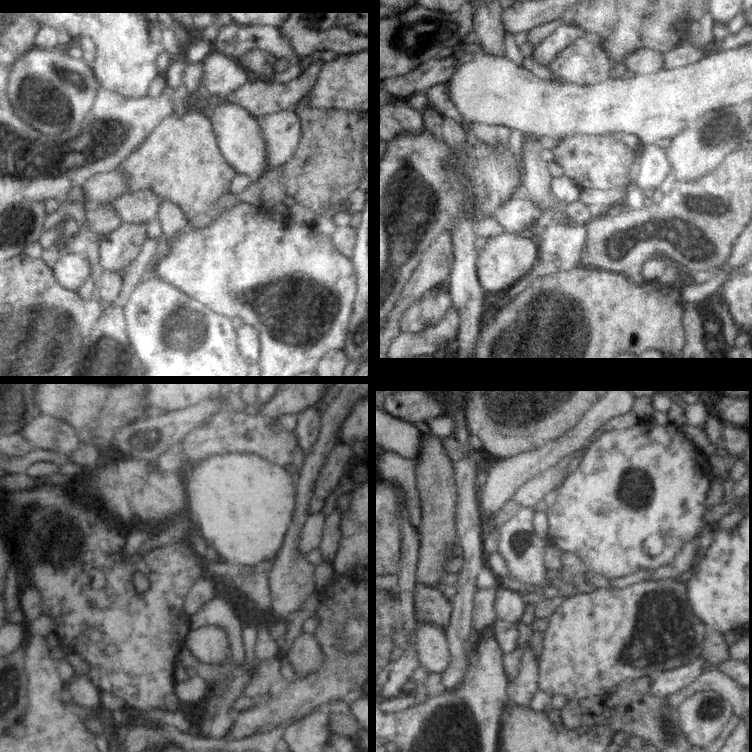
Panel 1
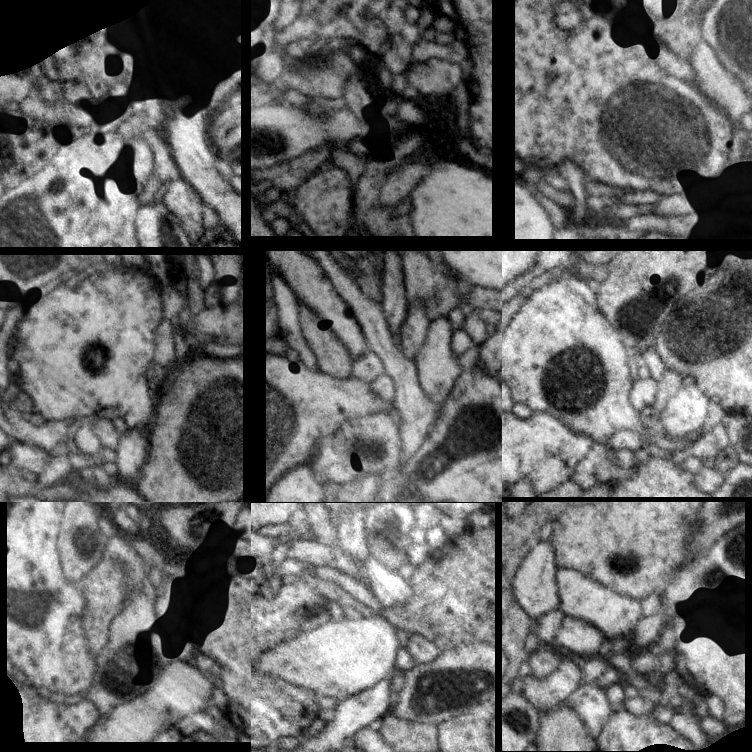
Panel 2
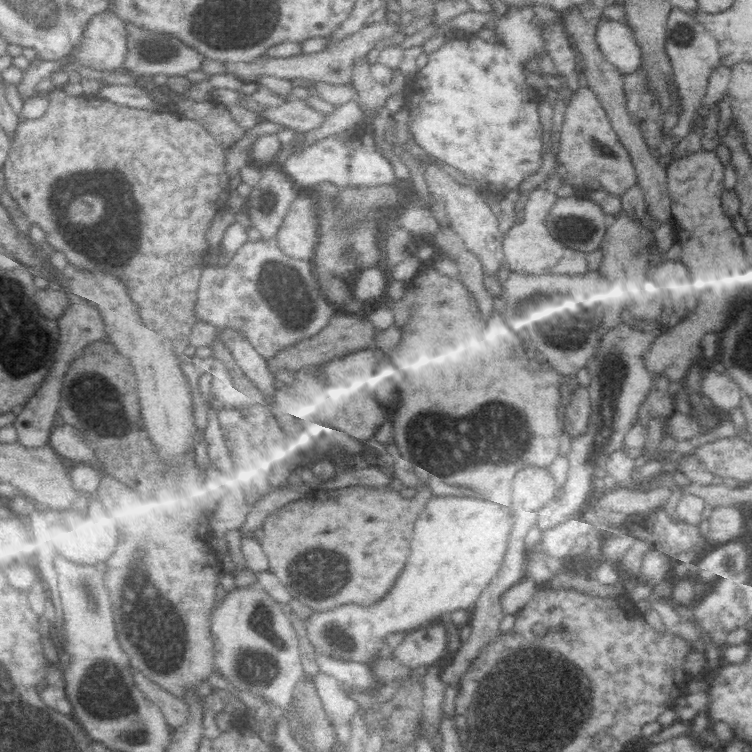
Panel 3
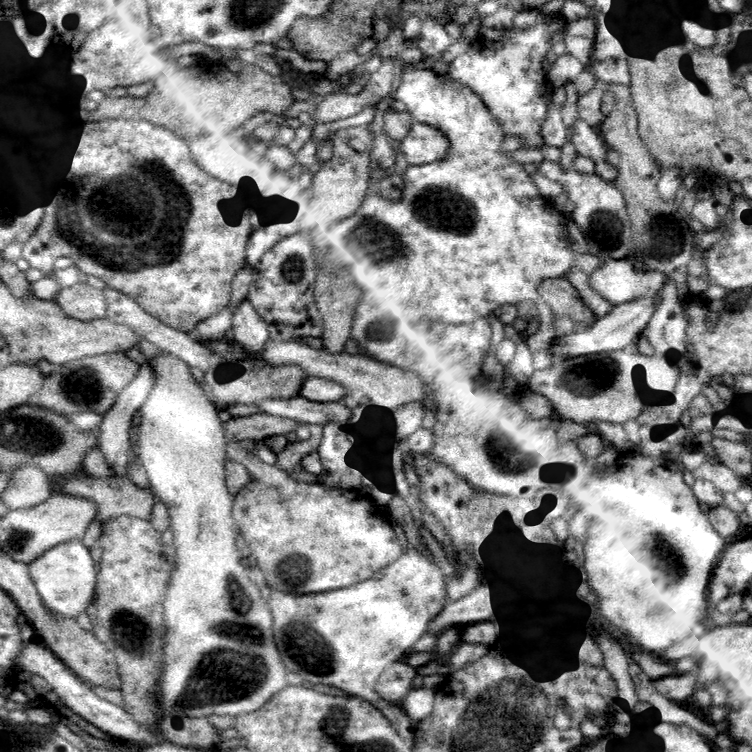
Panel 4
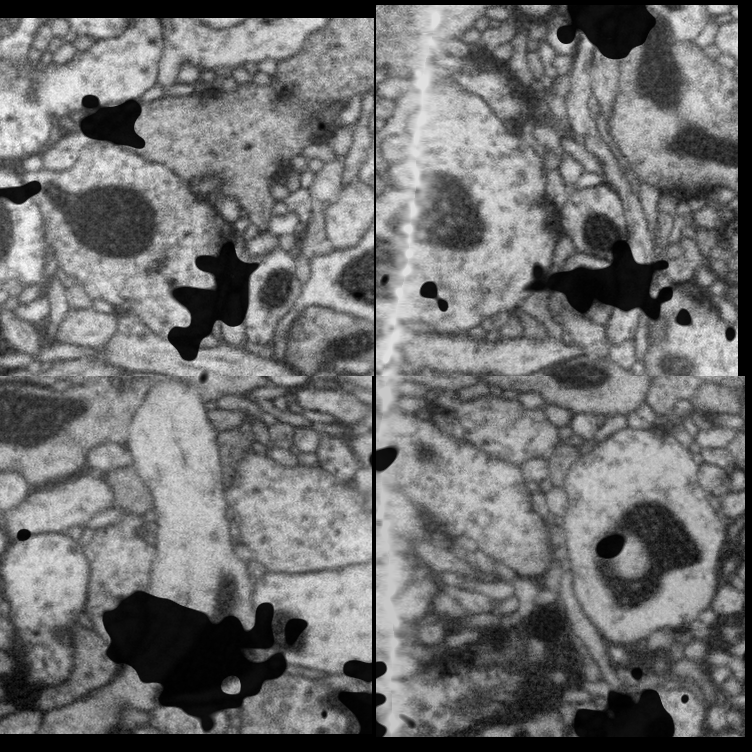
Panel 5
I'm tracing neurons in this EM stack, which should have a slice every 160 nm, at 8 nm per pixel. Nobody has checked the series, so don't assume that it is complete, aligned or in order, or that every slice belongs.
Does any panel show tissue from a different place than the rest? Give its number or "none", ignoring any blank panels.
none

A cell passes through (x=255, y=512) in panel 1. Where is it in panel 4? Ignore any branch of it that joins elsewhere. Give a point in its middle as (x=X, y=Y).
(x=346, y=639)

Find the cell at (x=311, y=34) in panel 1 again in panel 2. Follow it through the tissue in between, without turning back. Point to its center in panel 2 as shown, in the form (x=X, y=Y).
(x=543, y=692)

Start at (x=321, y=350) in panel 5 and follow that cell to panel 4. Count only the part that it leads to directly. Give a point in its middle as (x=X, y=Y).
(x=378, y=328)

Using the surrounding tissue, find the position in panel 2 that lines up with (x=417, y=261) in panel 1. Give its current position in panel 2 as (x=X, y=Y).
(x=382, y=479)

